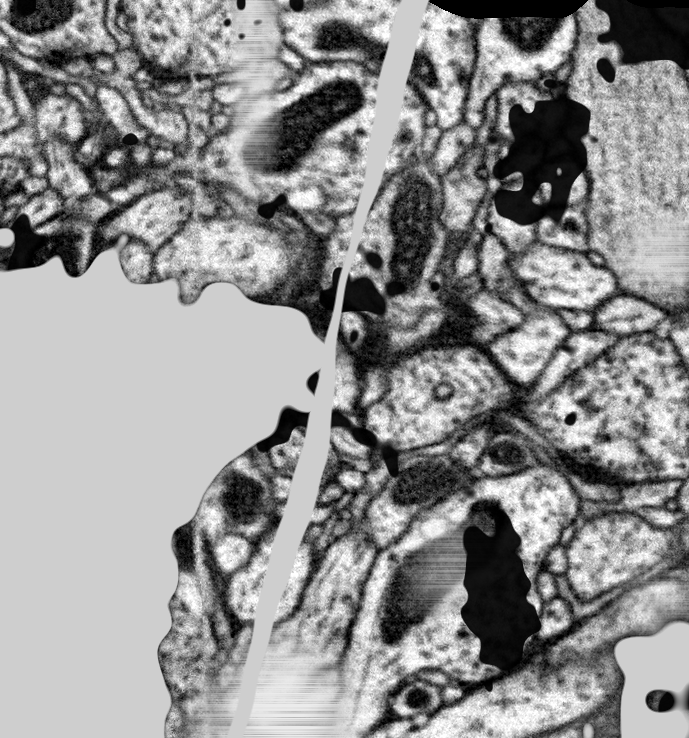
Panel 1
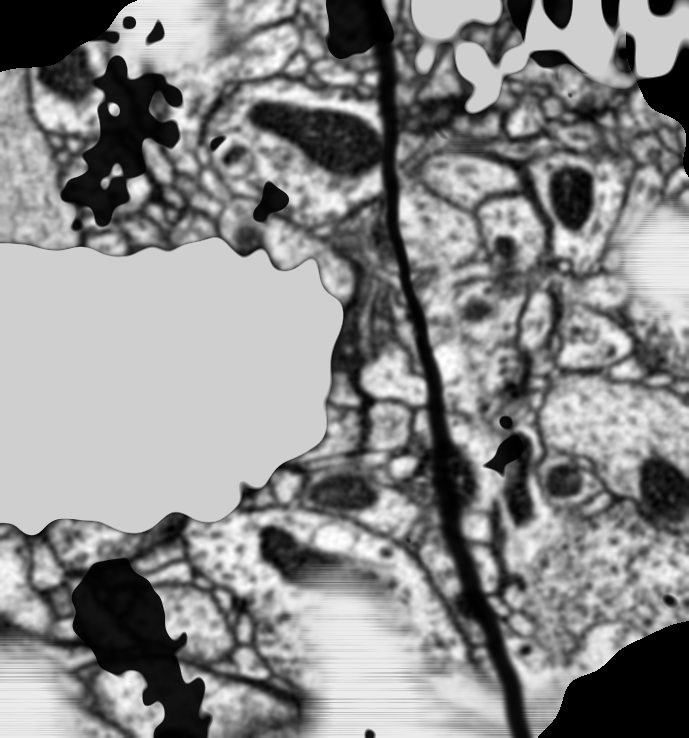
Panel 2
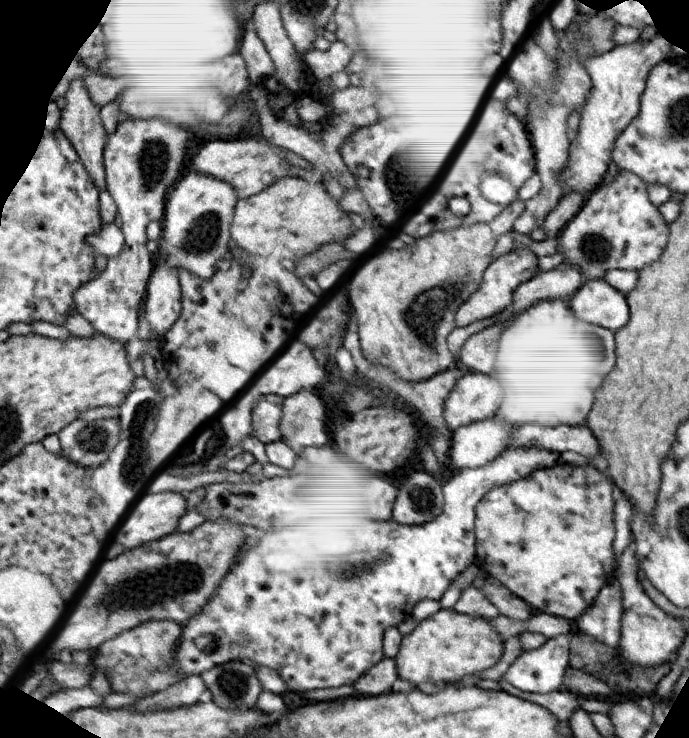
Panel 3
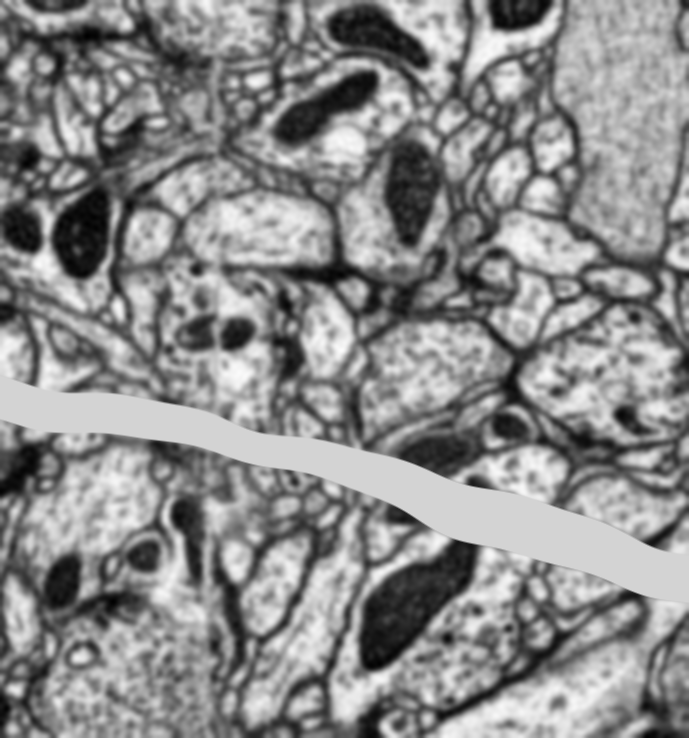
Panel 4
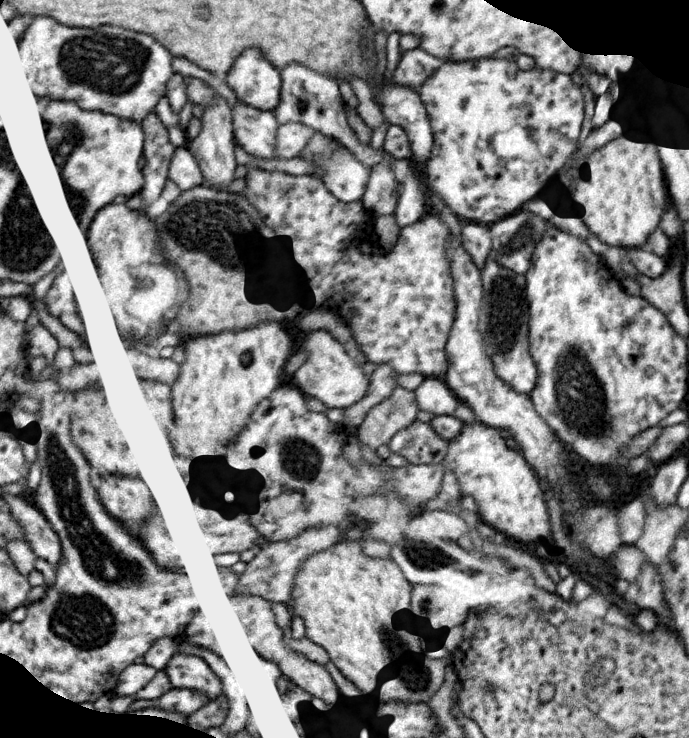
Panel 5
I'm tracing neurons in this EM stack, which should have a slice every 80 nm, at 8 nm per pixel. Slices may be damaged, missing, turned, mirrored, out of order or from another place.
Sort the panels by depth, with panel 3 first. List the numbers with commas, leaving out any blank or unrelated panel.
3, 2, 1, 4, 5

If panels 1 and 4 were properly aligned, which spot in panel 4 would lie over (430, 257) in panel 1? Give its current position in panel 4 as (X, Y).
(433, 232)

